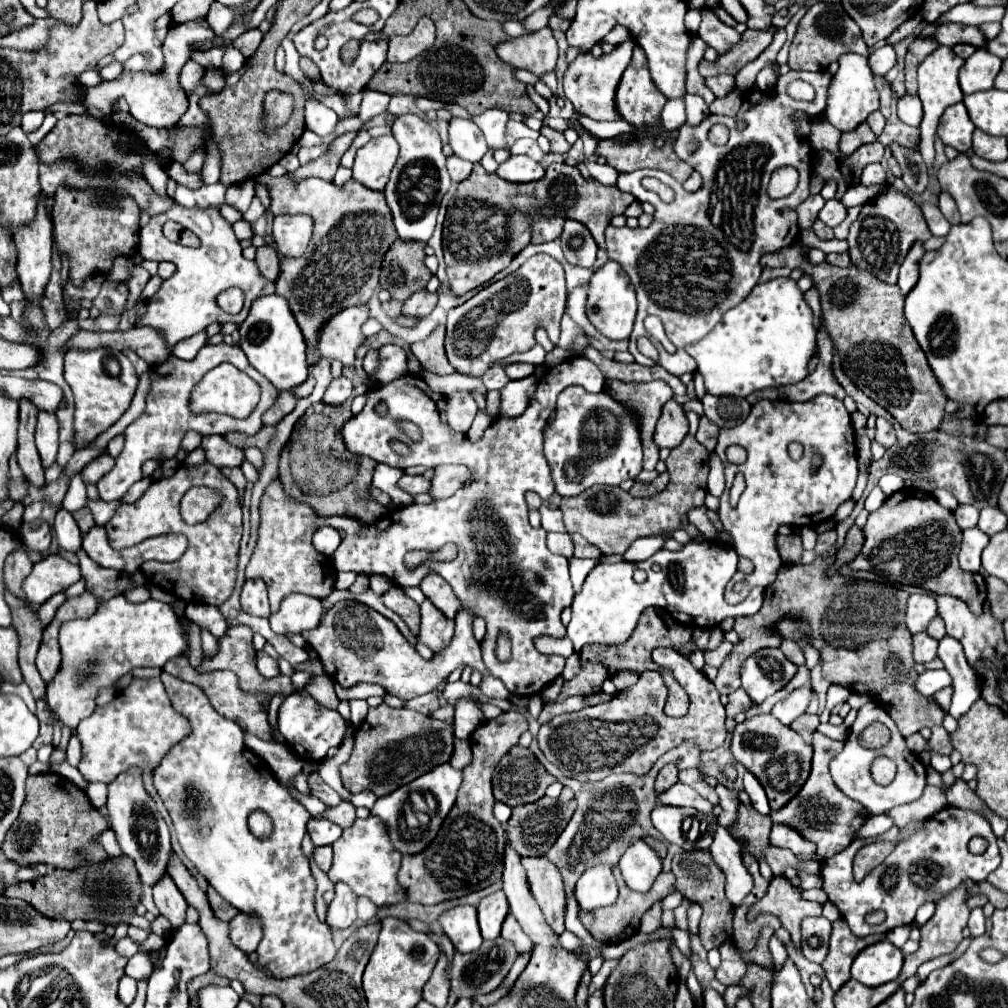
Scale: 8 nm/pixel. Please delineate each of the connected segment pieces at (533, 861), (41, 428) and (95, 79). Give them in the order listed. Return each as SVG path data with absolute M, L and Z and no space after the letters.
M544 856L522 858L528 872L528 884L536 896L546 922L558 934L564 932L564 884L558 870Z
M40 412L38 426L36 426L36 446L44 470L50 468L56 462L56 454L58 454L58 422L54 414Z
M88 70L83 72L79 76L78 82L79 84L85 85L85 86L96 86L102 83L102 79L100 74L96 72L95 70Z

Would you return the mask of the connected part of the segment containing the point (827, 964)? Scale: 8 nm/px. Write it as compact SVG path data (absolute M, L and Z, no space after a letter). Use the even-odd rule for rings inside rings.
M840 918L832 924L832 936L830 936L830 952L828 958L824 960L822 968L826 972L826 978L832 986L832 990L838 990L844 982L850 978L850 966L852 960L860 950L864 950L870 944L876 944L884 940L886 934L874 934L866 938L856 938L850 930L848 924Z

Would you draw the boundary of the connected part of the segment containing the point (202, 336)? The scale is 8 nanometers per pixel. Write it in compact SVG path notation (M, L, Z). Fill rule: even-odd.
M206 332L194 334L192 338L184 338L182 342L178 342L172 348L172 356L182 358L182 360L192 360L196 356L196 352L206 344Z

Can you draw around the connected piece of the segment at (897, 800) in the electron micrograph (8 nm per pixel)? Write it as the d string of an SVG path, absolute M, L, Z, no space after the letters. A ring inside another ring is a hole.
M868 702L864 704L860 710L858 710L858 716L856 716L856 722L854 726L850 728L850 736L846 738L844 742L844 750L830 762L830 774L832 774L832 780L834 784L846 794L850 796L852 800L860 802L870 814L884 814L888 812L890 808L902 804L902 802L912 802L916 798L920 798L922 790L924 790L924 782L926 782L926 770L924 770L924 764L920 762L920 758L908 750L906 742L904 742L904 736L898 732L896 724L892 722L892 718L884 712L882 706L874 704L874 702ZM872 722L882 722L888 726L888 730L892 732L892 738L890 738L890 744L886 748L880 748L880 750L866 750L858 744L858 736L864 728L868 728ZM876 756L888 756L890 760L896 762L898 766L898 772L896 772L896 778L892 780L892 784L888 786L878 786L876 782L872 782L872 776L870 776L870 766L874 762Z

